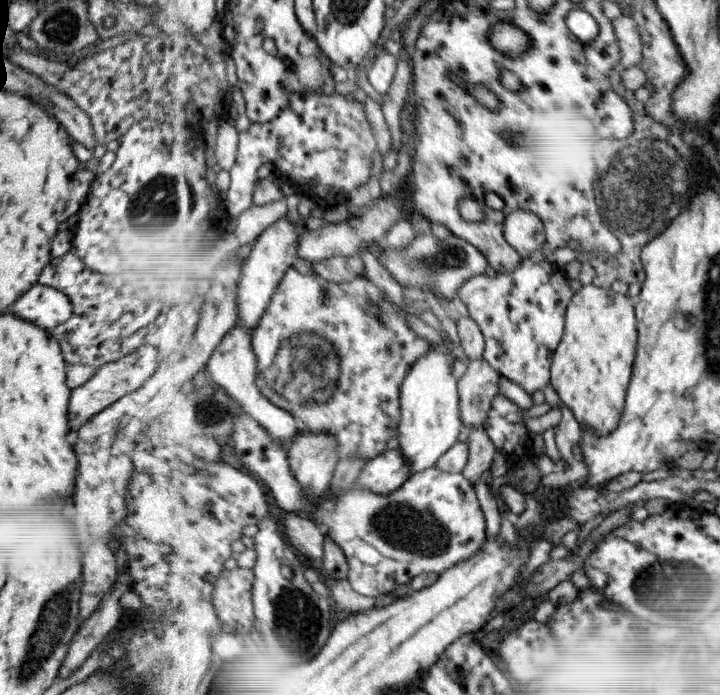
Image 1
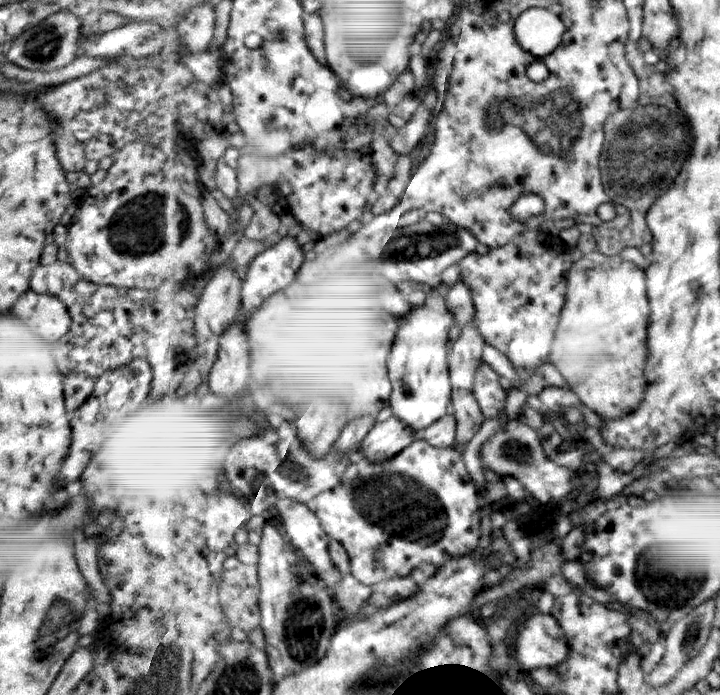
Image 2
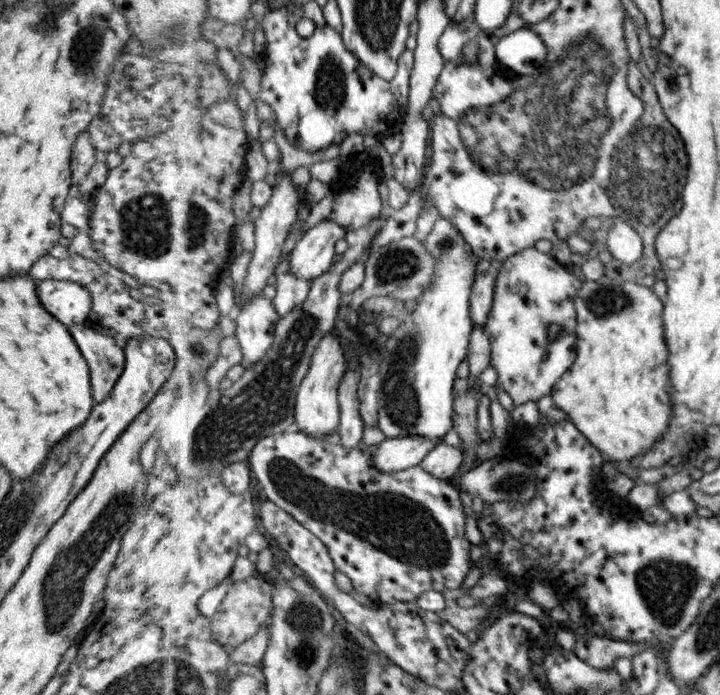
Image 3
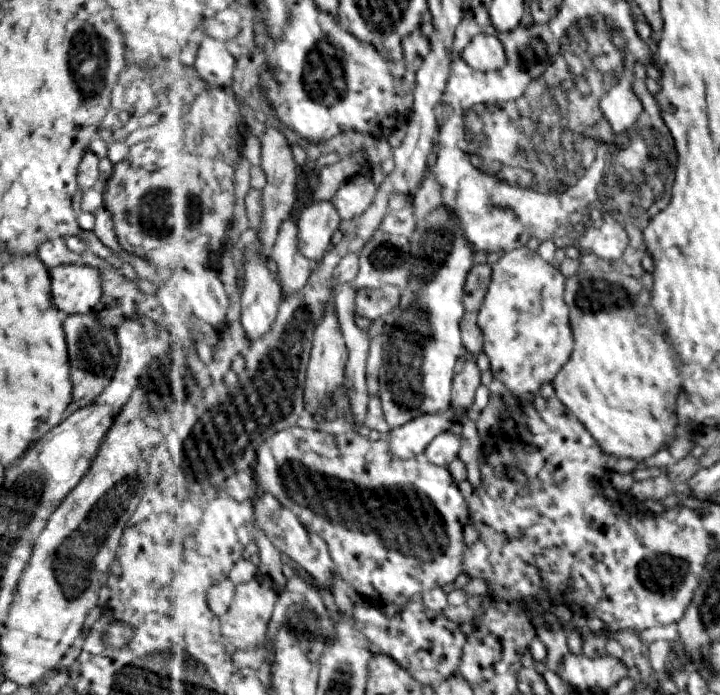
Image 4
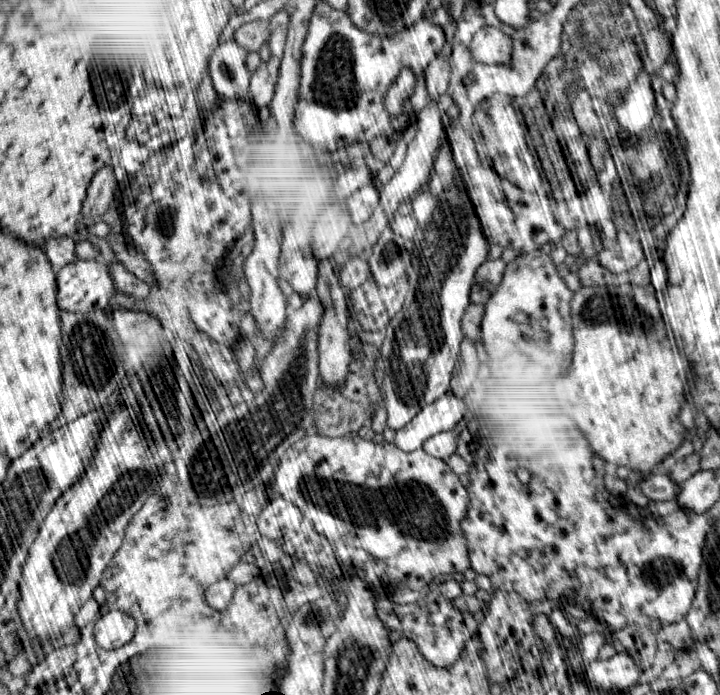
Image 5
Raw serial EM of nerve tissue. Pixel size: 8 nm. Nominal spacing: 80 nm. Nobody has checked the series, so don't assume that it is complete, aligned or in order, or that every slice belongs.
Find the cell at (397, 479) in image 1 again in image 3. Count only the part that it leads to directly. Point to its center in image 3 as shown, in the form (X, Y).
(395, 455)

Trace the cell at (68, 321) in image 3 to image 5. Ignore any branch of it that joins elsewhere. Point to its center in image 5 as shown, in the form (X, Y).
(83, 285)

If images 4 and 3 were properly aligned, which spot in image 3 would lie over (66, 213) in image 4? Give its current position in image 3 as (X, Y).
(57, 223)

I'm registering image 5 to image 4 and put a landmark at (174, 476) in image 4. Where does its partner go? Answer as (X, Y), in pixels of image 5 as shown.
(179, 484)

